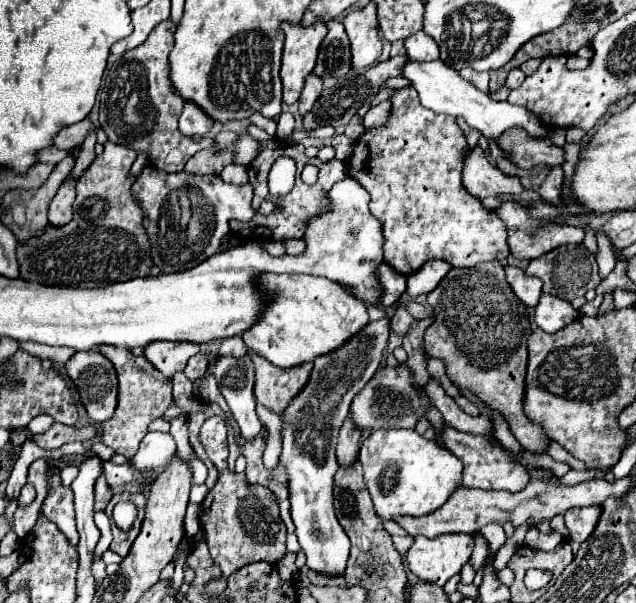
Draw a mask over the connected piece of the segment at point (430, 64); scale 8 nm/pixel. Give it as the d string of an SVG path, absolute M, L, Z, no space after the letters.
M408 59L402 67L402 77L406 77L410 81L410 85L418 91L420 103L424 107L432 109L434 113L464 117L466 123L470 127L478 129L482 133L482 137L486 137L486 139L496 141L496 137L500 137L500 133L504 133L504 129L510 129L510 127L524 127L524 129L528 129L528 133L532 133L532 137L546 137L548 135L546 125L534 113L530 113L524 107L516 107L510 103L500 103L500 101L490 99L488 93L482 93L480 89L476 89L474 83L462 79L456 69L448 67L440 59L434 59L434 61Z

